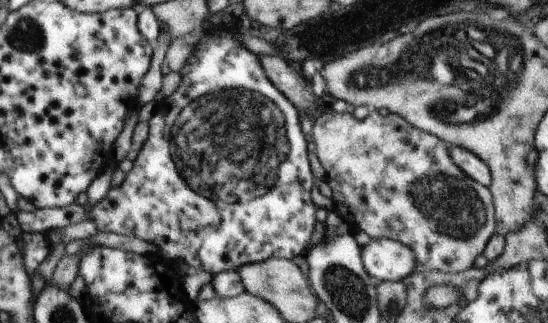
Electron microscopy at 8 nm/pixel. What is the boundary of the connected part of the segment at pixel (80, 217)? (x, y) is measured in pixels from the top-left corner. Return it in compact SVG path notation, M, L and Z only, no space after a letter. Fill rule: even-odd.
M229 30L208 33L206 41L202 40L187 68L182 71L180 88L171 97L159 103L150 125L149 137L134 162L135 167L129 172L125 183L121 187L113 188L108 198L100 202L94 209L89 204L82 206L82 204L76 202L68 207L36 209L34 212L18 213L19 223L22 225L24 232L46 233L52 229L66 228L91 219L102 232L136 236L156 244L164 256L170 259L173 264L185 262L191 271L205 271L217 275L230 270L238 271L240 268L253 263L270 261L273 257L293 260L298 256L307 256L306 252L308 252L308 248L310 248L310 244L314 240L314 232L316 232L316 226L318 226L319 208L316 206L314 198L312 198L314 186L318 186L319 182L313 170L313 155L310 148L308 148L308 136L302 130L299 109L280 88L276 88L275 82L267 76L267 70L264 69L260 56L240 44L237 35L234 35ZM236 158L248 160L248 168L244 168L244 164L240 164L240 160L236 160Z

